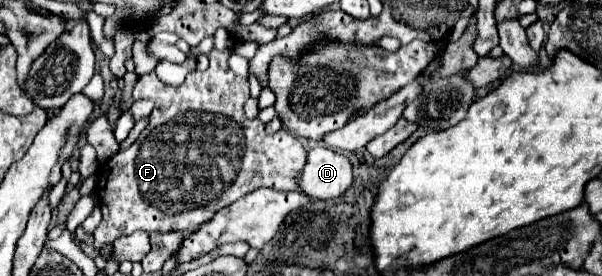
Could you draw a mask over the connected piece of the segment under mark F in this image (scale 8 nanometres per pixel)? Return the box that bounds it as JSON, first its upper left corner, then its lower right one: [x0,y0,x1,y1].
[93,51,305,249]

